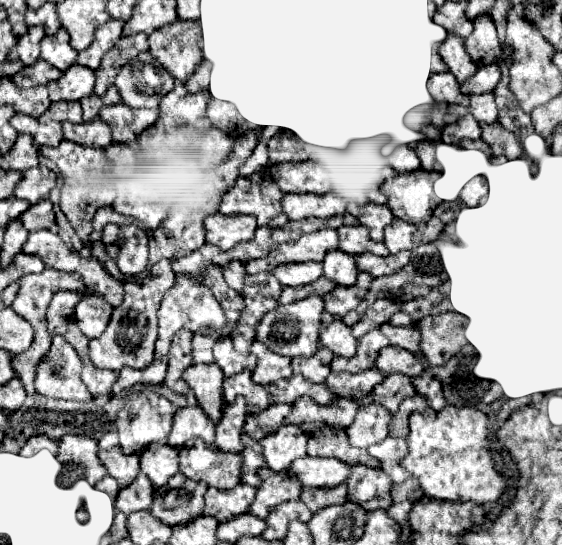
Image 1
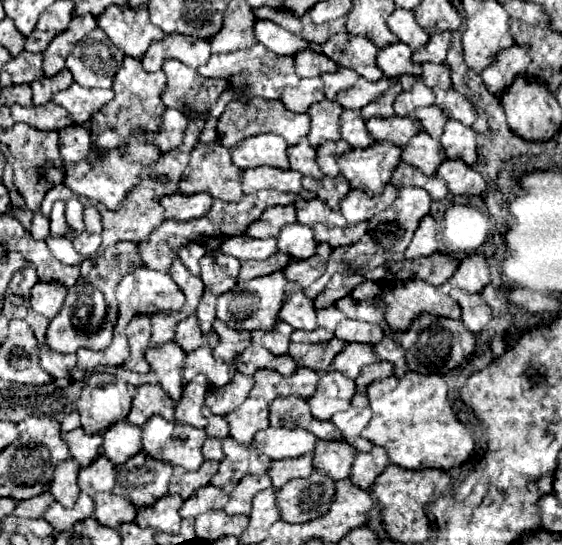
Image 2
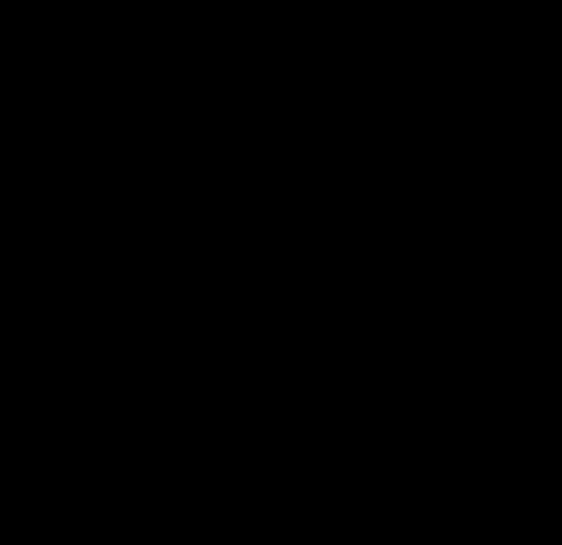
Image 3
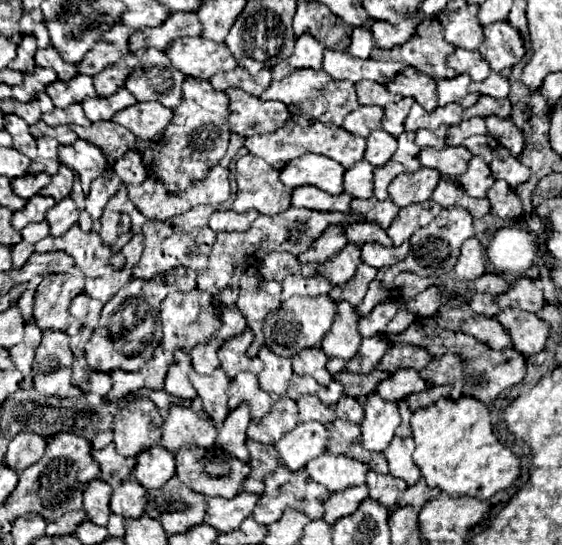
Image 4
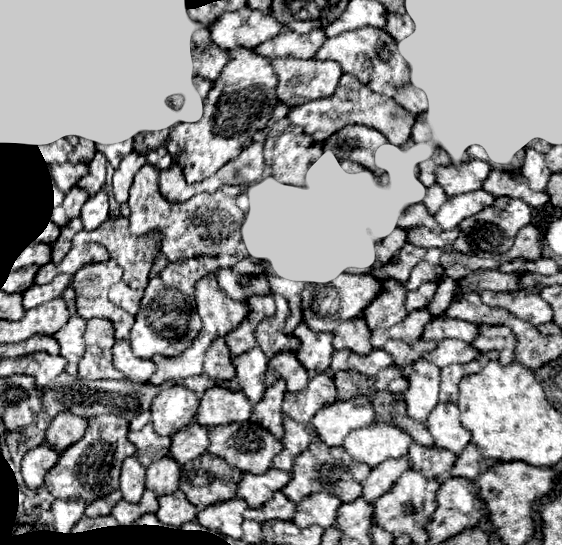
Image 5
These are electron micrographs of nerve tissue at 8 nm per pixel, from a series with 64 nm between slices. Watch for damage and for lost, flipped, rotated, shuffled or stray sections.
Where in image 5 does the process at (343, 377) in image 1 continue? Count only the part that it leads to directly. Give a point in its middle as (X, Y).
(403, 354)

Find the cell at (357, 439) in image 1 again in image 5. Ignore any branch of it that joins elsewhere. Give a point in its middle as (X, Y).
(422, 398)

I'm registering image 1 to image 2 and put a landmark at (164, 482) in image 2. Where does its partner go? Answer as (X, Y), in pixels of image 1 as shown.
(201, 505)

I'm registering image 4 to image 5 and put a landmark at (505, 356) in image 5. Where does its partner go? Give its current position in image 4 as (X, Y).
(462, 385)

